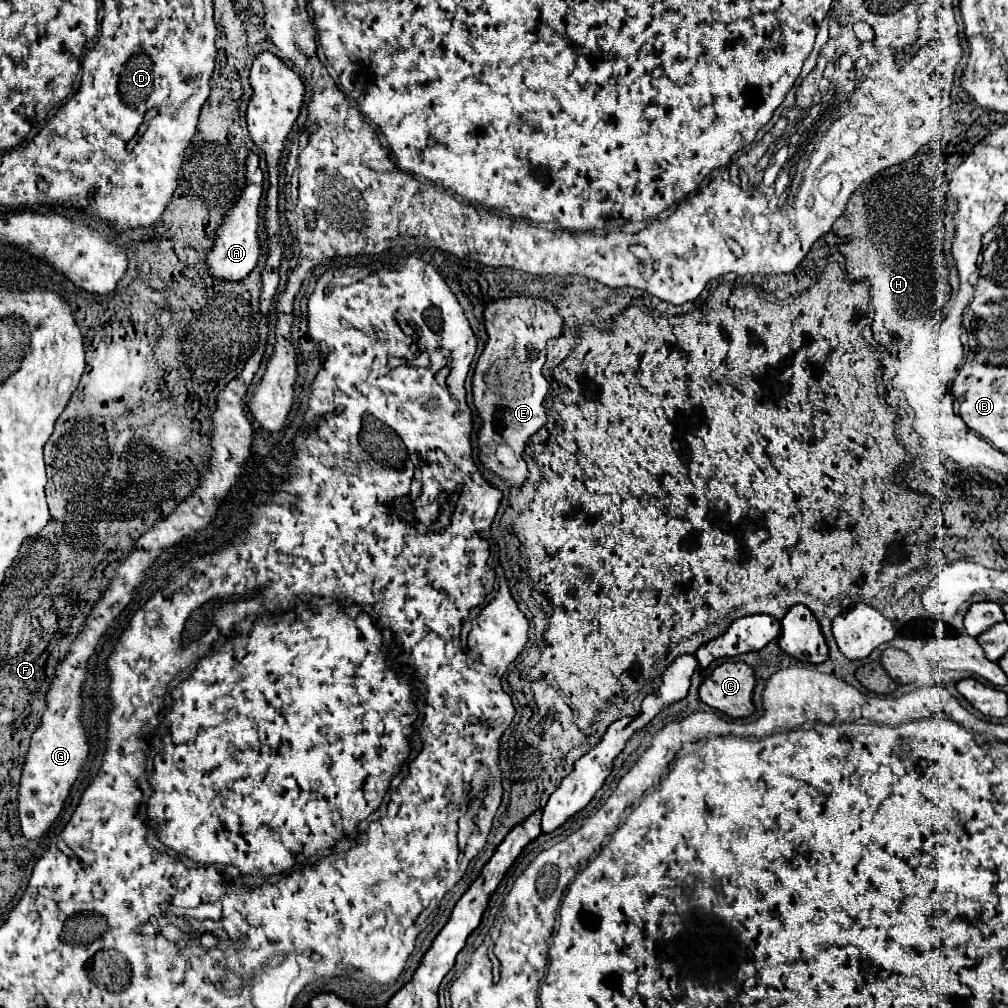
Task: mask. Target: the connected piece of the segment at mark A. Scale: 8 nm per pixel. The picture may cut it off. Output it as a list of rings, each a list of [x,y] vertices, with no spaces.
[[[250,153],[246,159],[246,189],[242,191],[238,203],[224,217],[220,229],[216,231],[216,243],[212,245],[206,257],[206,263],[214,277],[226,281],[240,281],[246,275],[250,275],[250,271],[258,265],[258,259],[262,255],[260,237],[258,237],[258,229],[260,229],[258,209],[262,199],[262,187],[264,187],[264,173],[260,169],[260,157],[256,153]]]

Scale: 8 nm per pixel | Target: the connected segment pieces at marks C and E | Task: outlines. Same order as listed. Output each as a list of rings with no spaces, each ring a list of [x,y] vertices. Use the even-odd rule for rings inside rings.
[[[726,661],[718,665],[700,685],[700,699],[708,707],[728,713],[728,717],[748,717],[752,707],[754,671],[742,661]]]
[[[506,297],[488,303],[484,309],[484,329],[488,341],[478,357],[472,393],[474,407],[480,417],[478,429],[478,459],[484,469],[496,473],[510,487],[522,487],[528,477],[522,451],[530,439],[546,423],[544,399],[550,393],[550,383],[542,375],[546,361],[546,343],[562,335],[562,317],[552,301],[546,297]],[[508,445],[516,457],[514,467],[504,467],[496,459],[496,449]]]

